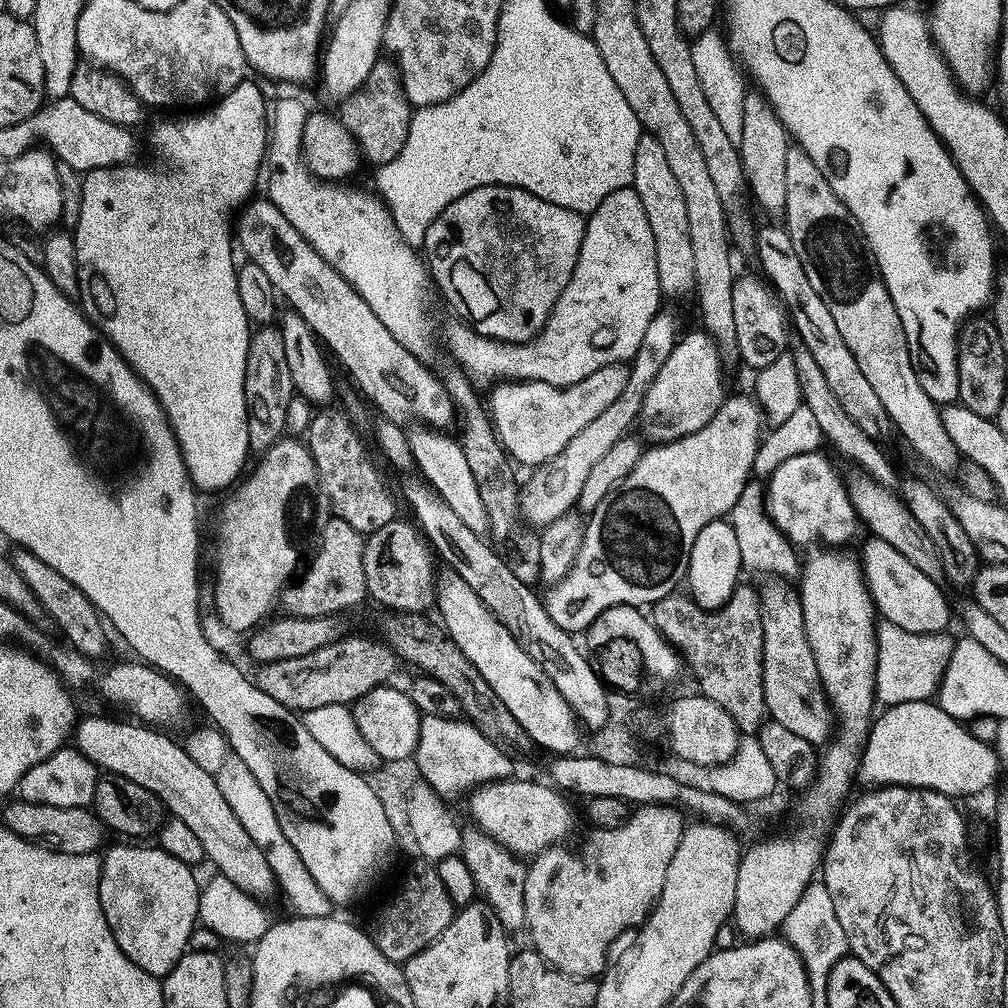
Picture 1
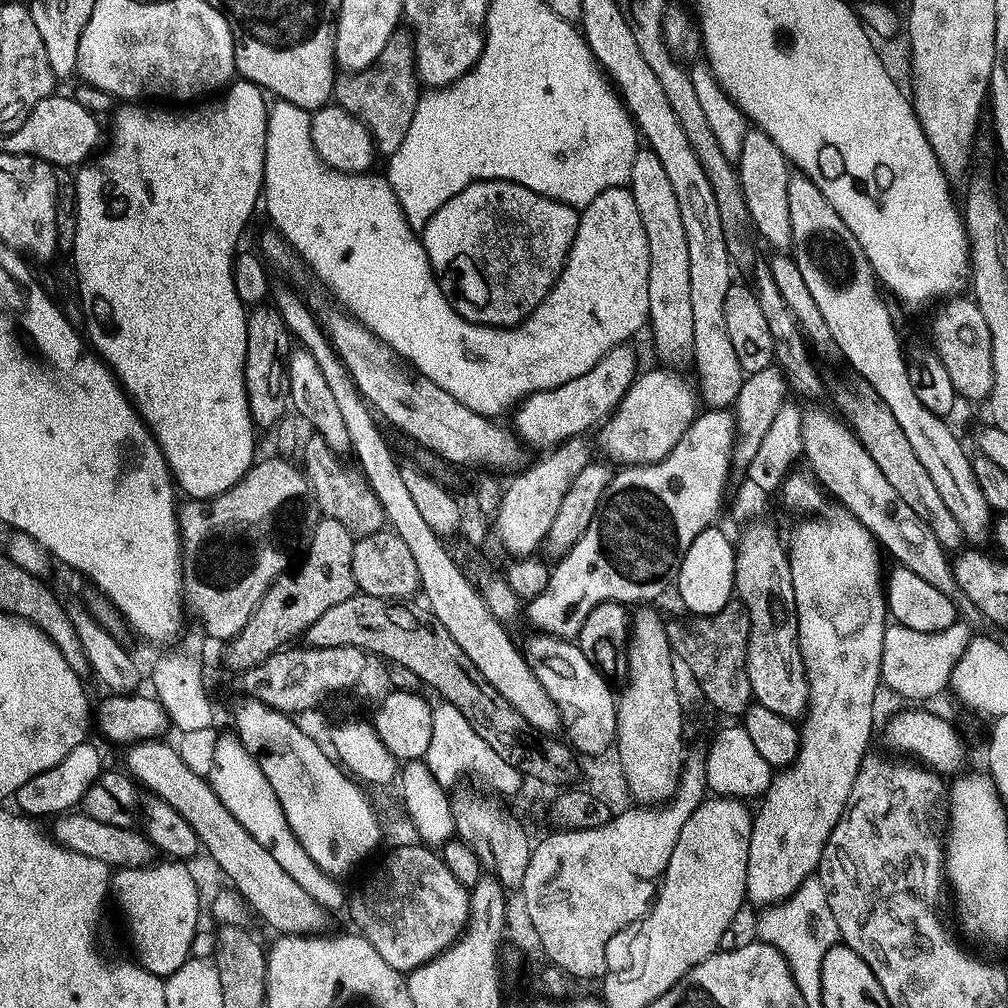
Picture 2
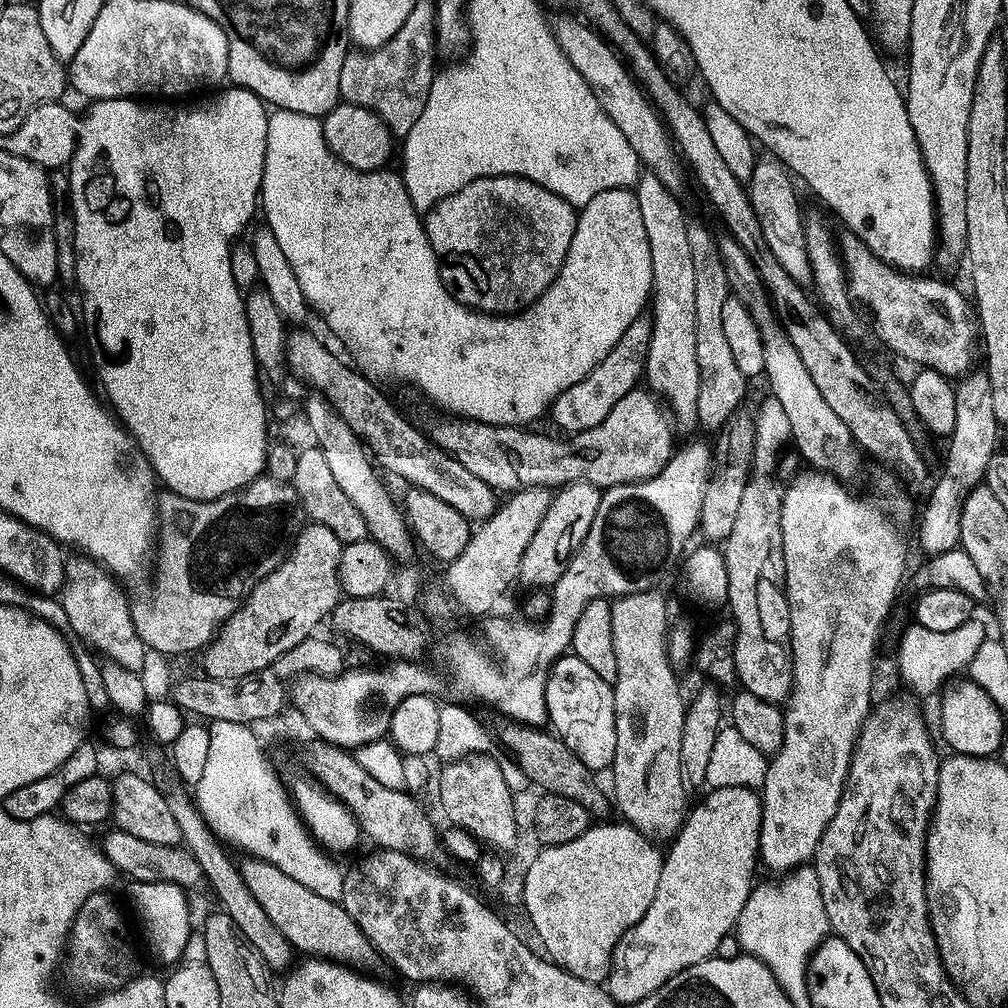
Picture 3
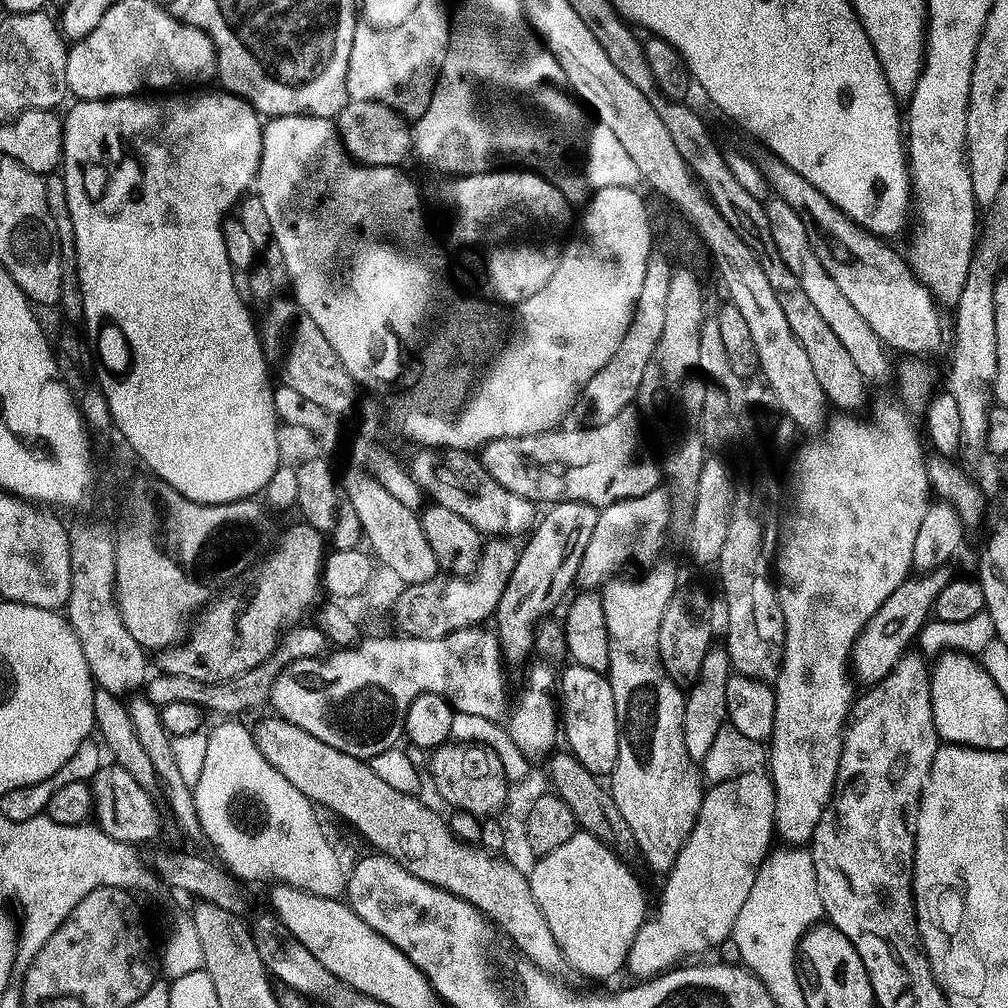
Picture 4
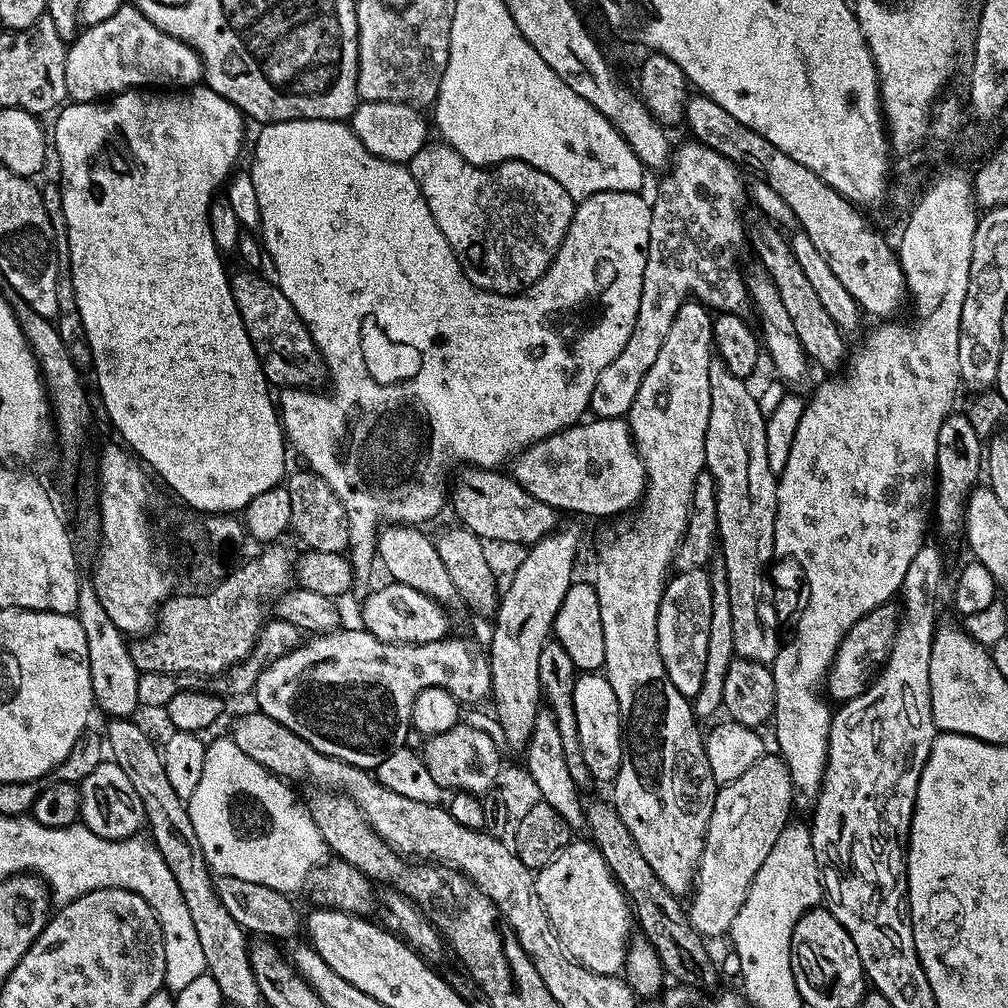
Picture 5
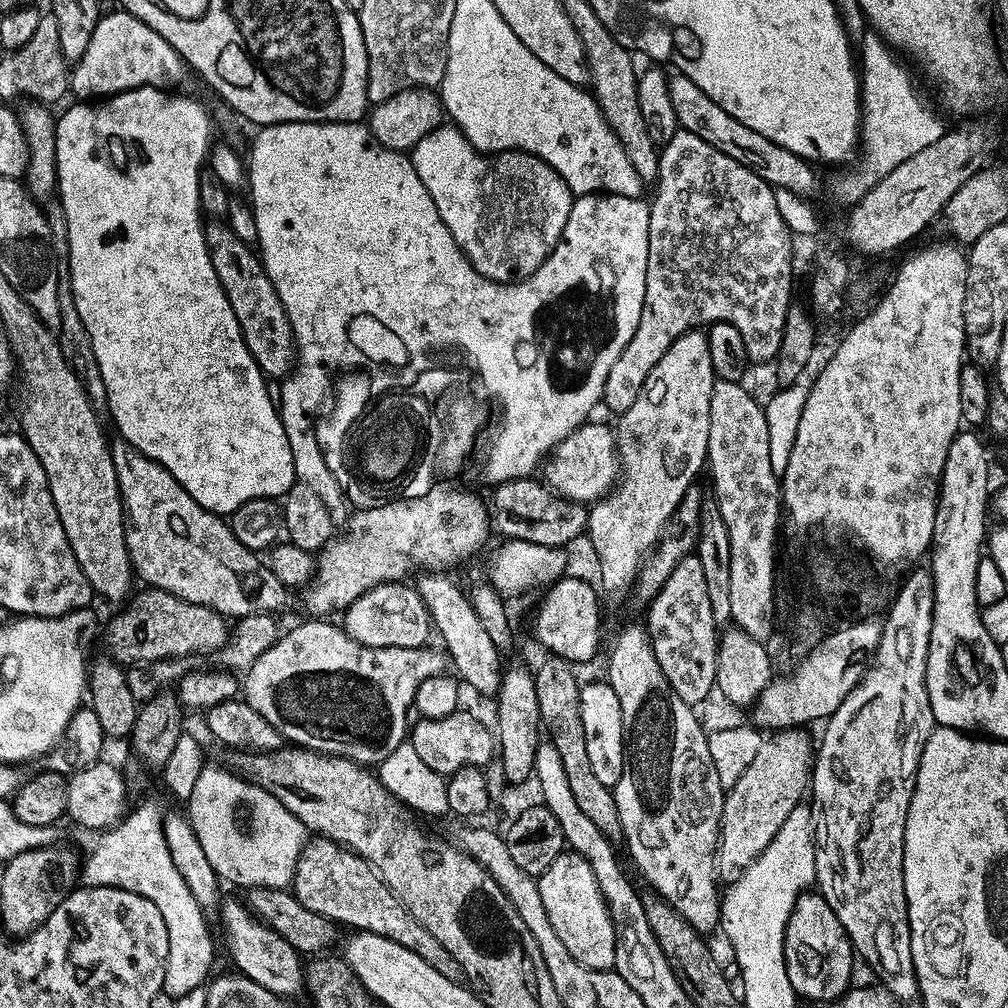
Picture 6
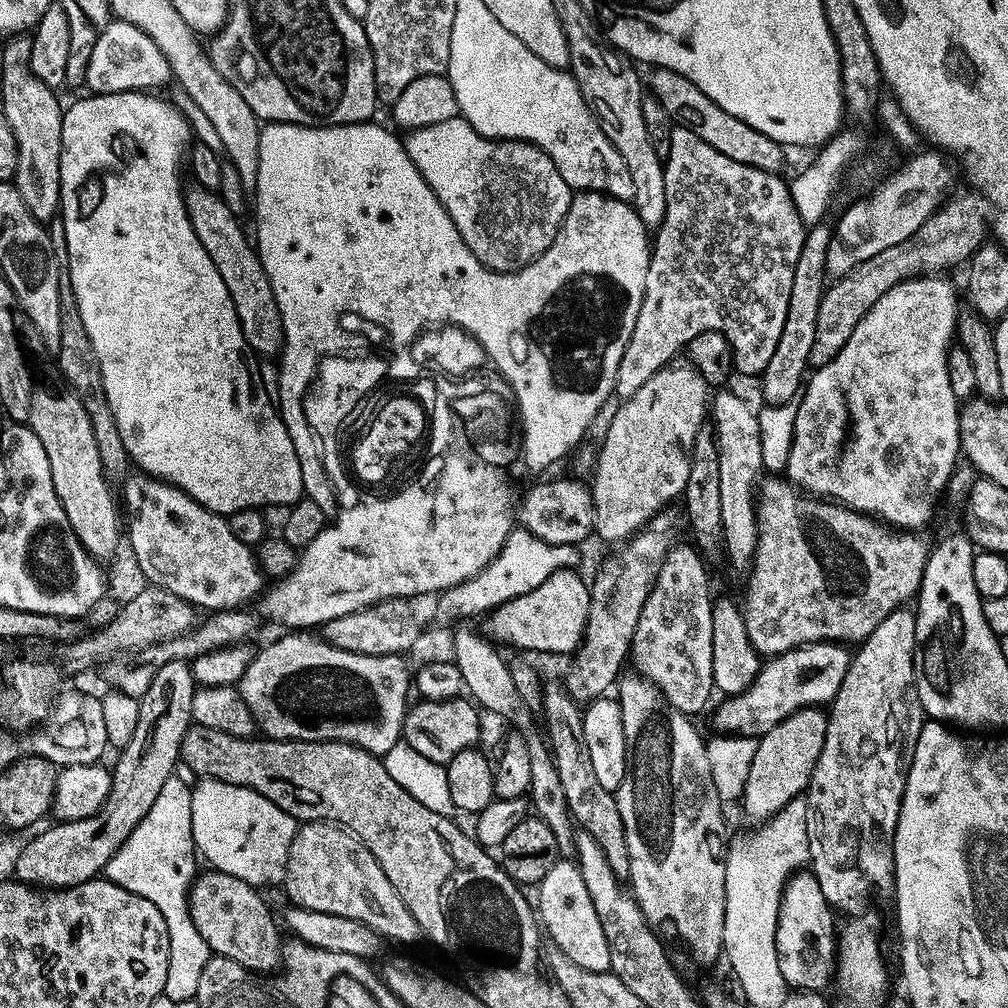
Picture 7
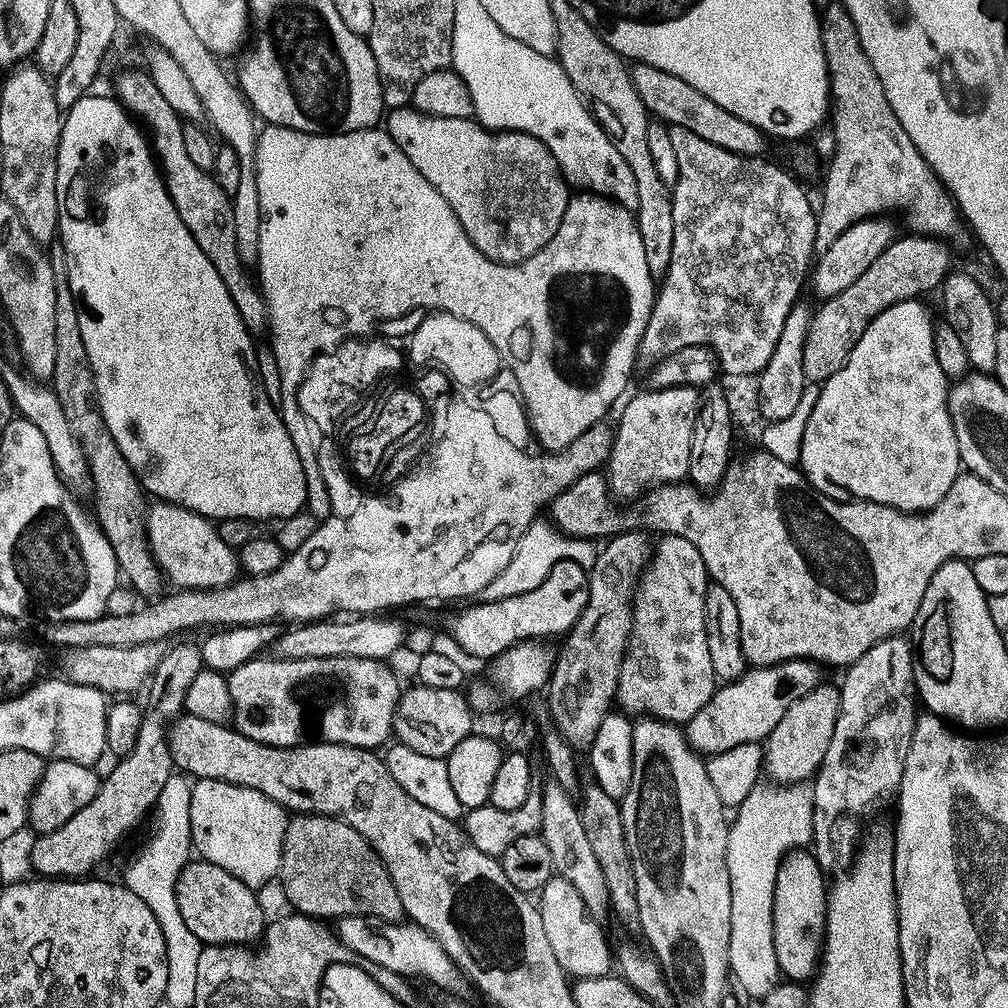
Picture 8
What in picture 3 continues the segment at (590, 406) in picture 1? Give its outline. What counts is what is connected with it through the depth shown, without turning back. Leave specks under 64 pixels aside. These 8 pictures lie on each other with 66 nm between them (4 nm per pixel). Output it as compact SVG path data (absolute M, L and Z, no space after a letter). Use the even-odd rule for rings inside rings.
M641 314L637 320L630 322L626 334L622 334L622 338L618 338L618 342L614 342L614 350L610 350L610 354L606 354L606 358L602 358L602 362L598 362L598 366L594 366L594 370L590 370L590 374L586 374L586 378L582 378L582 382L574 382L574 386L570 386L562 394L558 394L558 398L550 405L550 417L552 416L553 422L562 431L568 432L564 434L585 432L598 426L598 422L602 422L606 418L606 414L610 414L610 410L614 410L614 406L618 406L618 402L622 402L622 398L626 398L626 394L630 394L636 389L644 376L648 343L651 337L652 321L647 315Z

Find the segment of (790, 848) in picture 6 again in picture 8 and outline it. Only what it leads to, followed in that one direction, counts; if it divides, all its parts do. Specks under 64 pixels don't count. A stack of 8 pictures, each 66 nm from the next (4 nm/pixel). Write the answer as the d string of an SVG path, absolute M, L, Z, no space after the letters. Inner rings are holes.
M758 782L746 794L744 800L739 801L736 812L736 821L733 819L728 825L728 845L726 846L726 862L730 870L730 950L728 951L728 967L734 980L737 980L746 991L756 991L757 994L769 992L778 982L781 975L778 962L774 958L774 930L772 929L772 907L774 906L774 882L778 878L778 866L784 857L793 850L803 849L812 844L812 823L814 822L814 806L812 805L812 789L807 783L778 784L775 782Z

